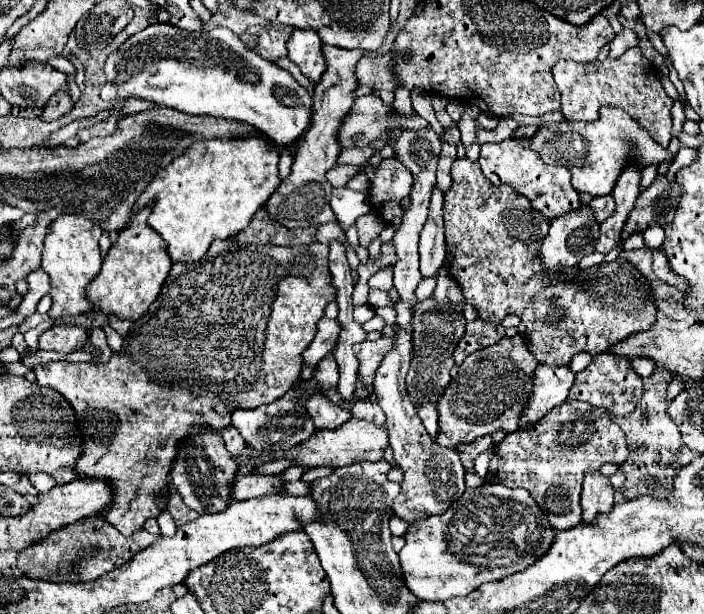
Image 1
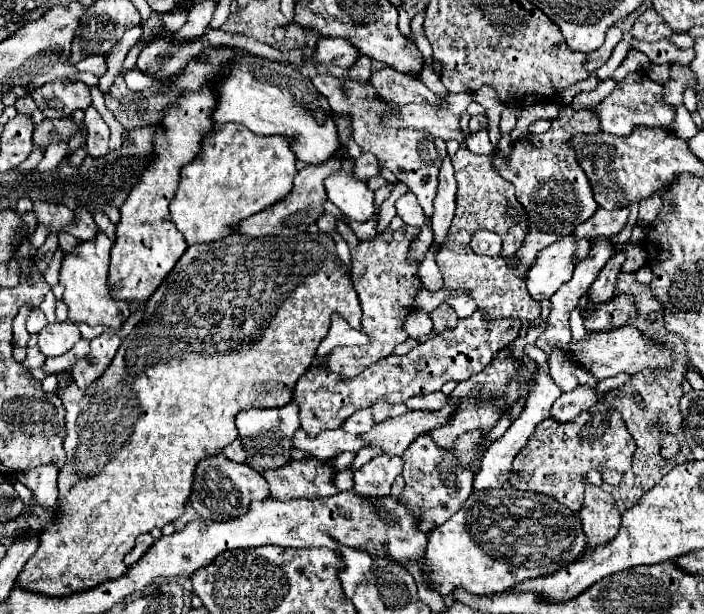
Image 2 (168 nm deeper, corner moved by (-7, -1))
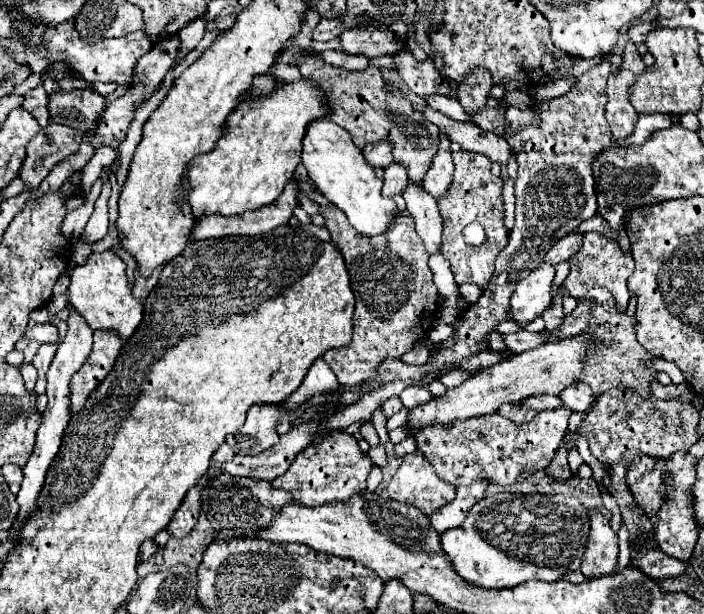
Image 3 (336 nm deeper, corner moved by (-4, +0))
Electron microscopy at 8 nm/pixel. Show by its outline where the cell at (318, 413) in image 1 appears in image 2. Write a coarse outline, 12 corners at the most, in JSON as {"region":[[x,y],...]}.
{"region":[[359,410],[341,430],[347,434],[359,434],[371,430],[371,410]]}

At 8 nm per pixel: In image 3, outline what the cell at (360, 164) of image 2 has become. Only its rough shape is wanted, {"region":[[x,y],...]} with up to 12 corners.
{"region":[[392,141],[370,143],[362,153],[372,167],[392,163]]}

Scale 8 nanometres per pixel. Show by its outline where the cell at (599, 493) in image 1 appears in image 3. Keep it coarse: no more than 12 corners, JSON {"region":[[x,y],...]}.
{"region":[[590,511],[582,575],[618,573],[618,537]]}

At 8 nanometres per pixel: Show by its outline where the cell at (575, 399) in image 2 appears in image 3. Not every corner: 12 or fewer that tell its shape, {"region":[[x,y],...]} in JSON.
{"region":[[568,407],[420,429],[442,481],[512,485],[544,471]]}

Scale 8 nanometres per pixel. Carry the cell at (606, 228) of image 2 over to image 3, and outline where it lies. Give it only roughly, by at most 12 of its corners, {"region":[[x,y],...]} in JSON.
{"region":[[582,233],[554,243],[544,257],[550,265],[566,261],[580,249]]}

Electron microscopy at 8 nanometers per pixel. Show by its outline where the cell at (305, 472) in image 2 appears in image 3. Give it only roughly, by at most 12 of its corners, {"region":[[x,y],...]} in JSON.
{"region":[[334,431],[300,451],[274,489],[318,507],[368,491],[356,437]]}

